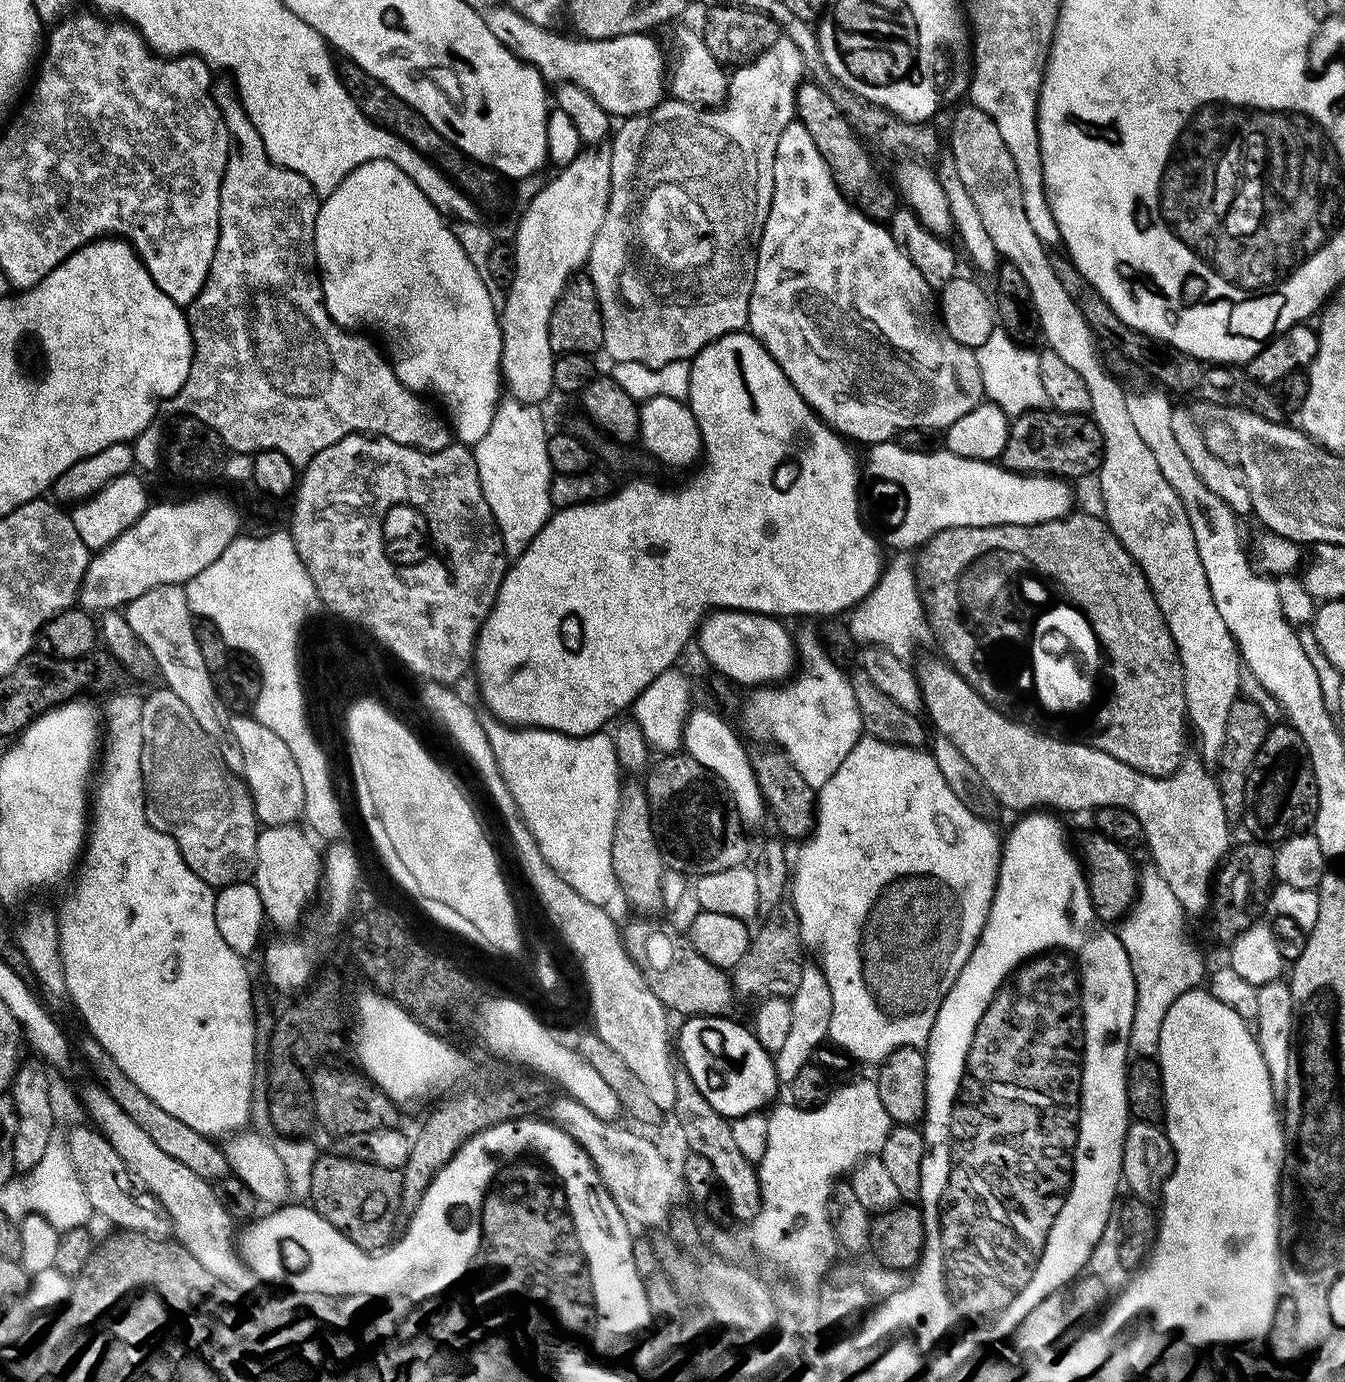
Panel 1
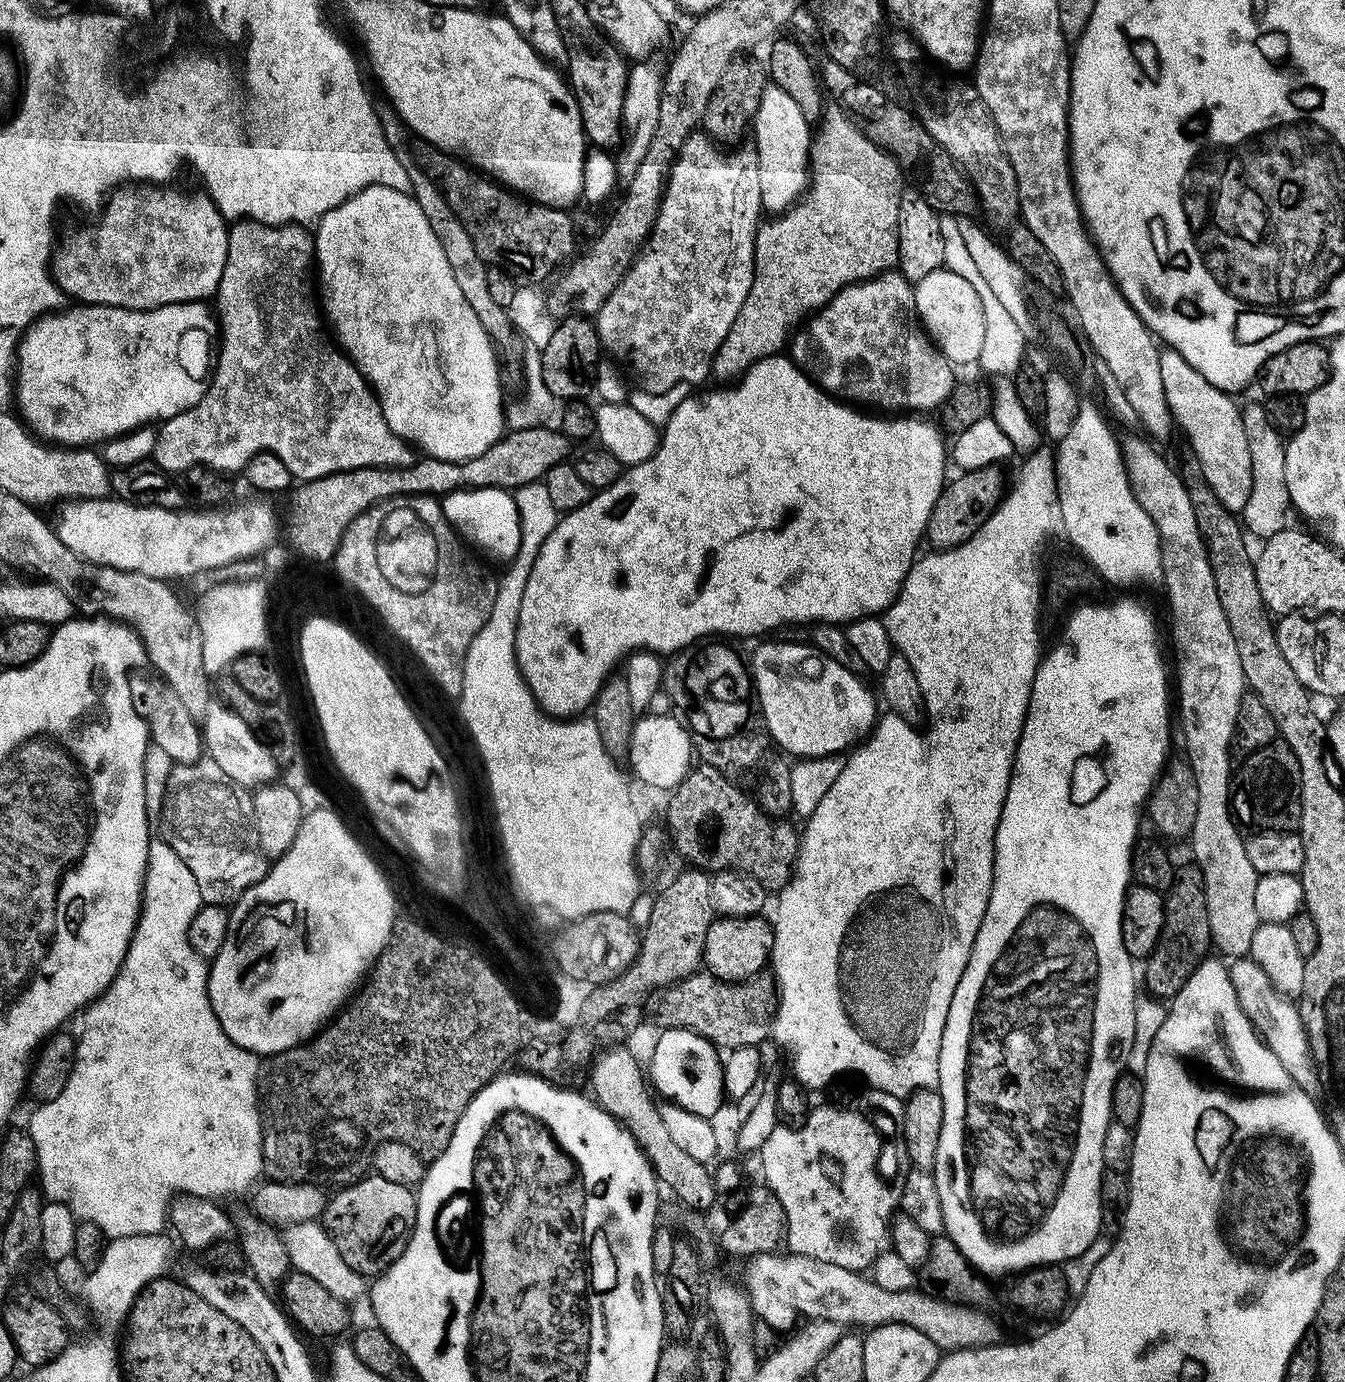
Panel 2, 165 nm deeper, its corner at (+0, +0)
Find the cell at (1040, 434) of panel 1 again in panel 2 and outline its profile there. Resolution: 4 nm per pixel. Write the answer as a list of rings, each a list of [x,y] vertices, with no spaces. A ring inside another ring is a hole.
[[[992,465],[990,467],[982,467],[976,471],[963,471],[953,483],[947,483],[940,492],[938,502],[934,502],[934,510],[928,519],[928,531],[926,533],[927,543],[932,543],[931,546],[936,550],[947,550],[955,548],[957,544],[963,544],[969,540],[974,533],[979,530],[984,523],[988,521],[995,508],[998,507],[1000,501],[1003,500],[1003,495],[1006,491],[1006,480],[1004,484],[1003,467],[1001,465]]]

